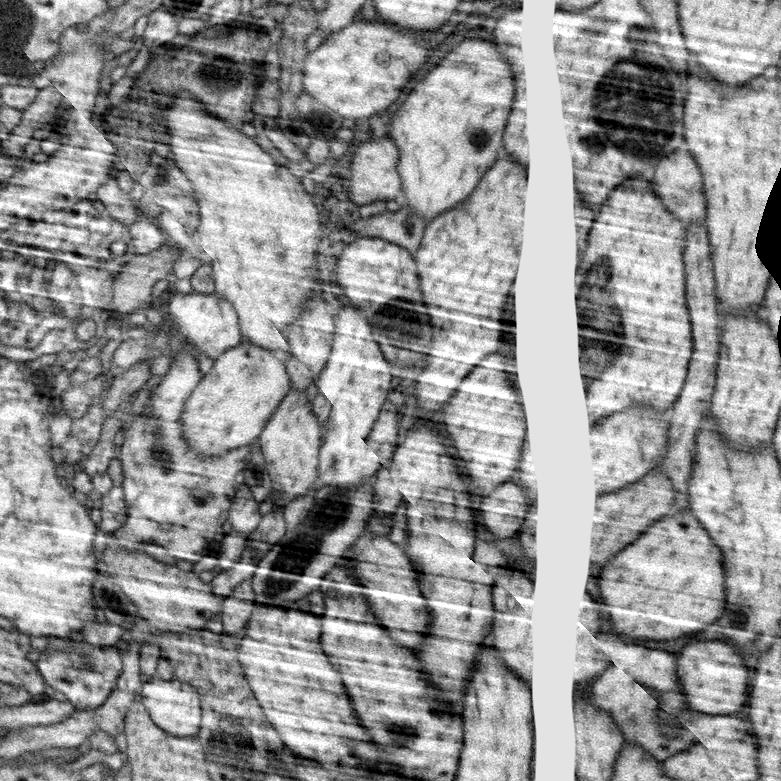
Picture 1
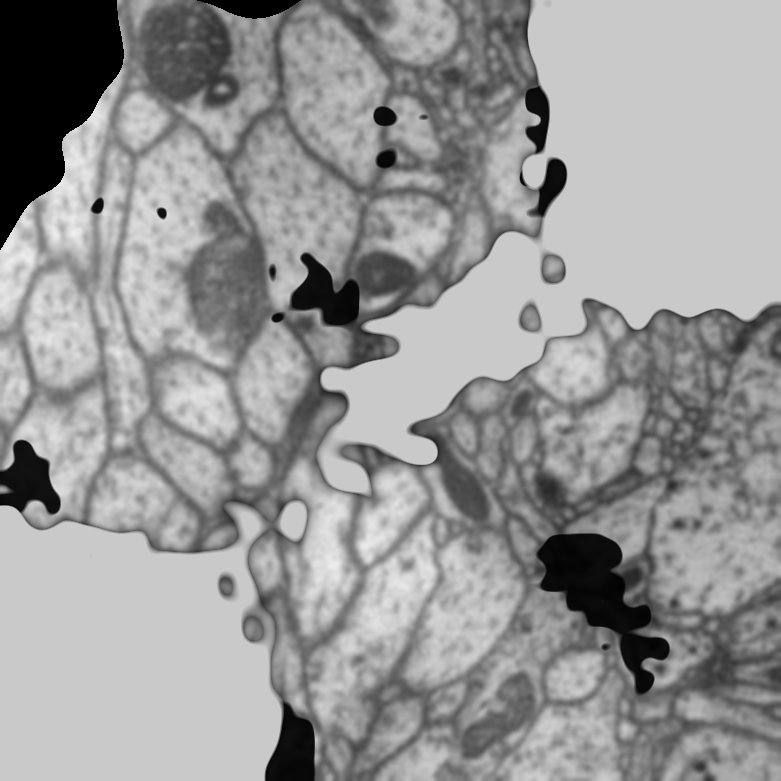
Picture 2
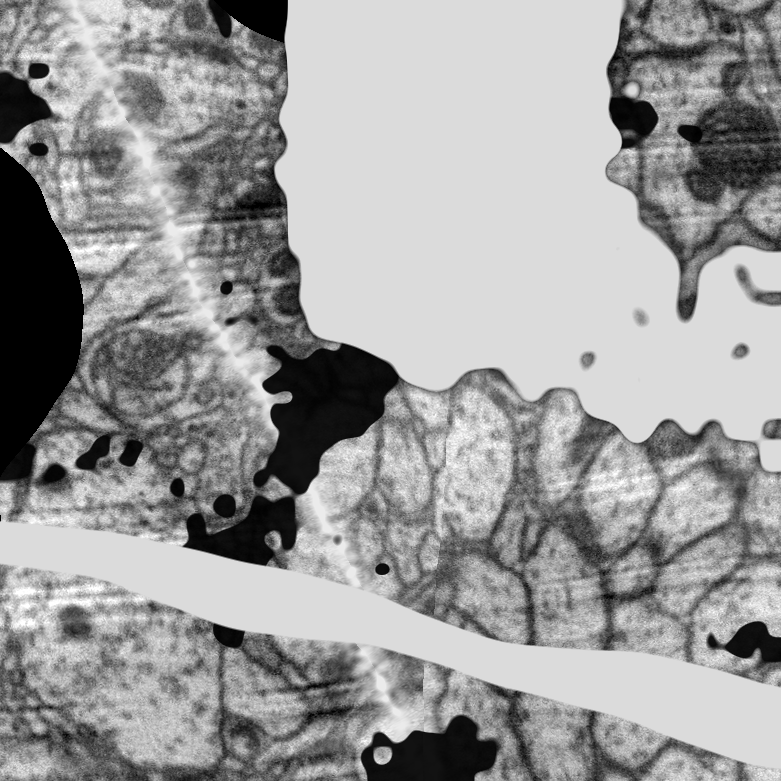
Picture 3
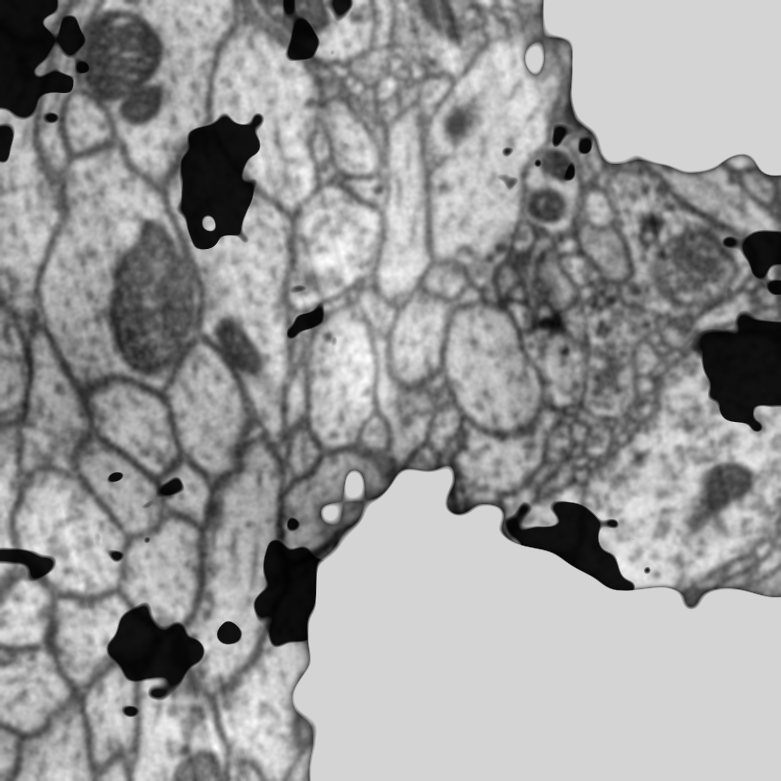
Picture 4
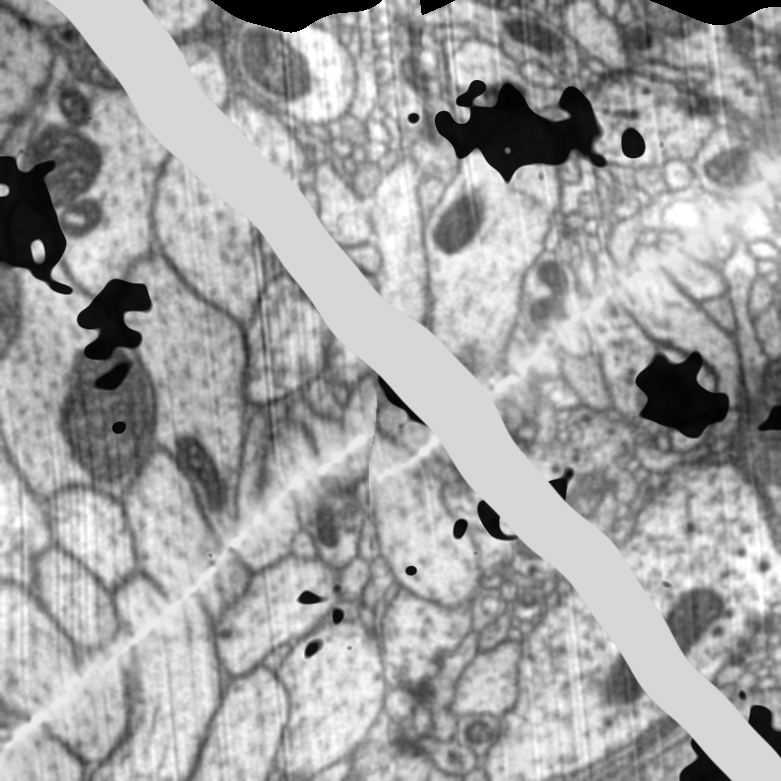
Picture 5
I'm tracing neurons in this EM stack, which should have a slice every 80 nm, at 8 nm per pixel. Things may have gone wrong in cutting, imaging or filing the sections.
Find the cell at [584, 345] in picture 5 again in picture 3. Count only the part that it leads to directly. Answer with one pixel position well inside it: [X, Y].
[240, 299]

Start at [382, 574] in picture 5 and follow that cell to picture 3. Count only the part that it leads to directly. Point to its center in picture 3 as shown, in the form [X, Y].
[370, 542]

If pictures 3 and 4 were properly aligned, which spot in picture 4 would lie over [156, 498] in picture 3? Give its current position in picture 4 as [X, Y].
[671, 399]

